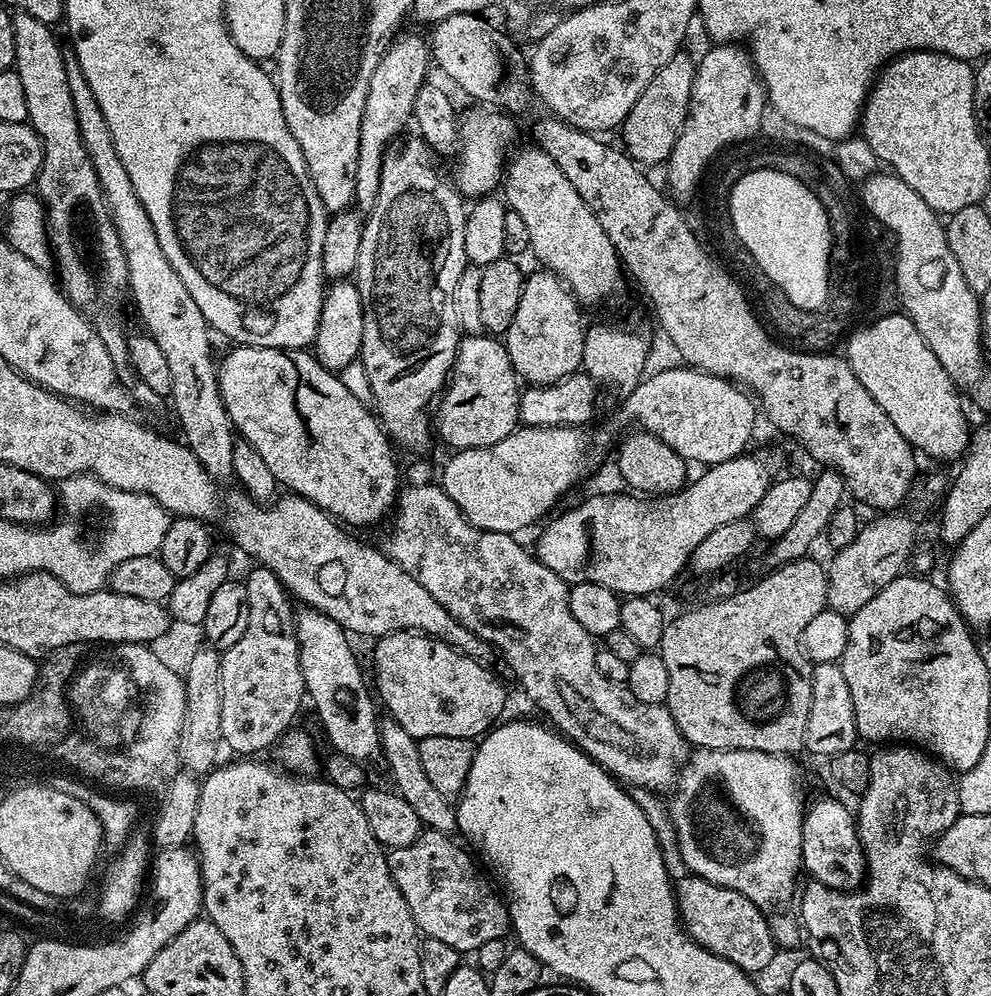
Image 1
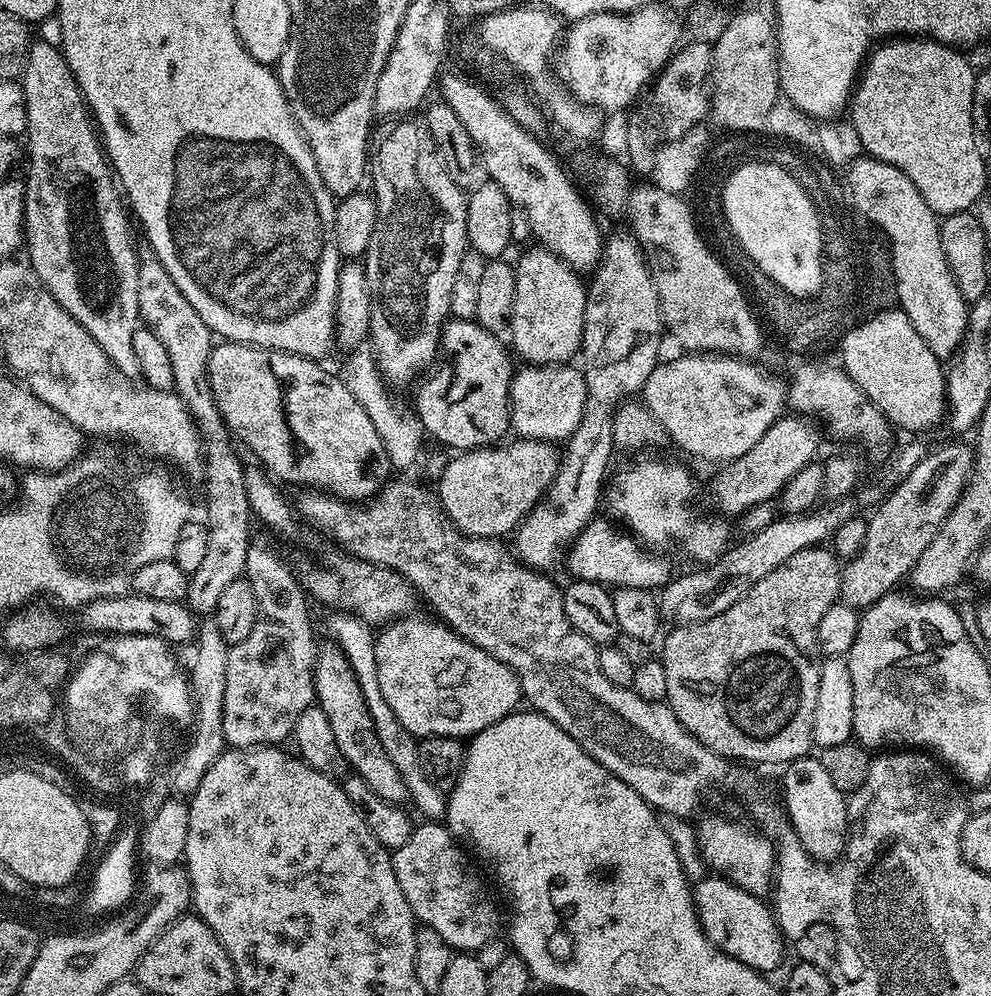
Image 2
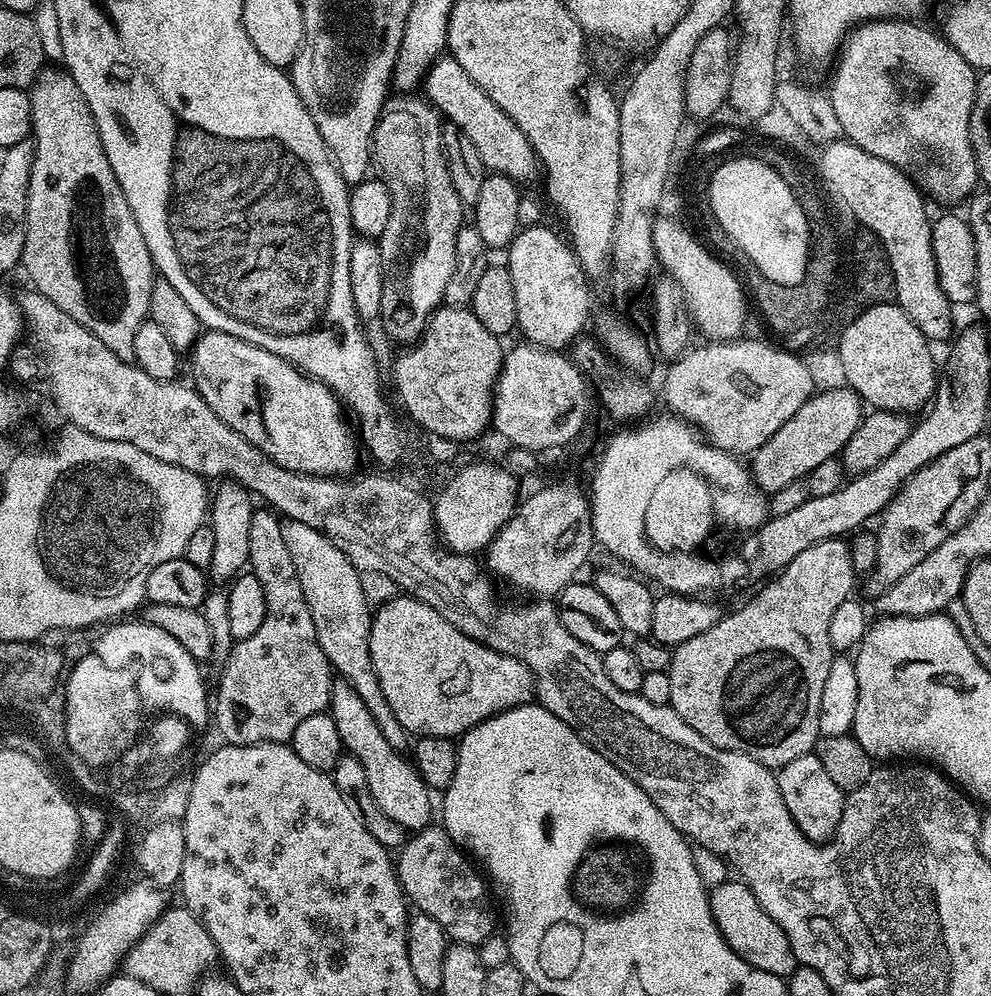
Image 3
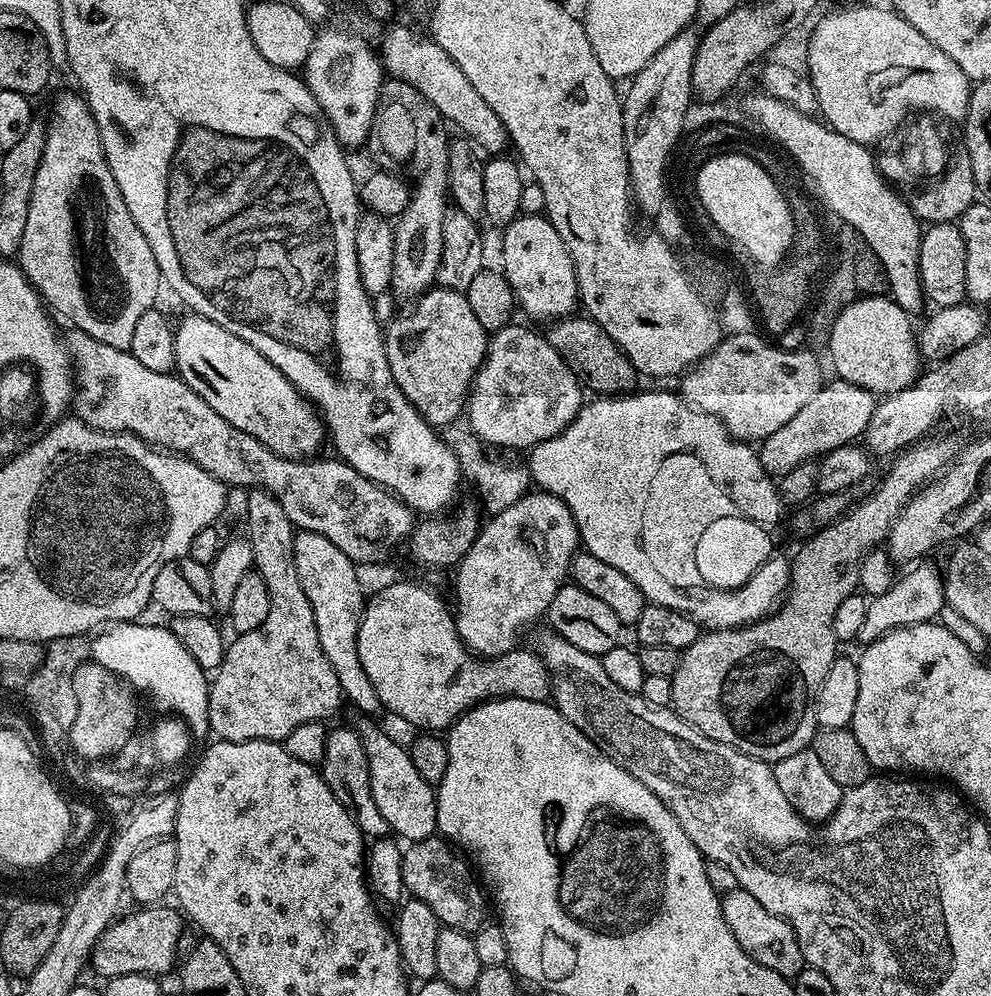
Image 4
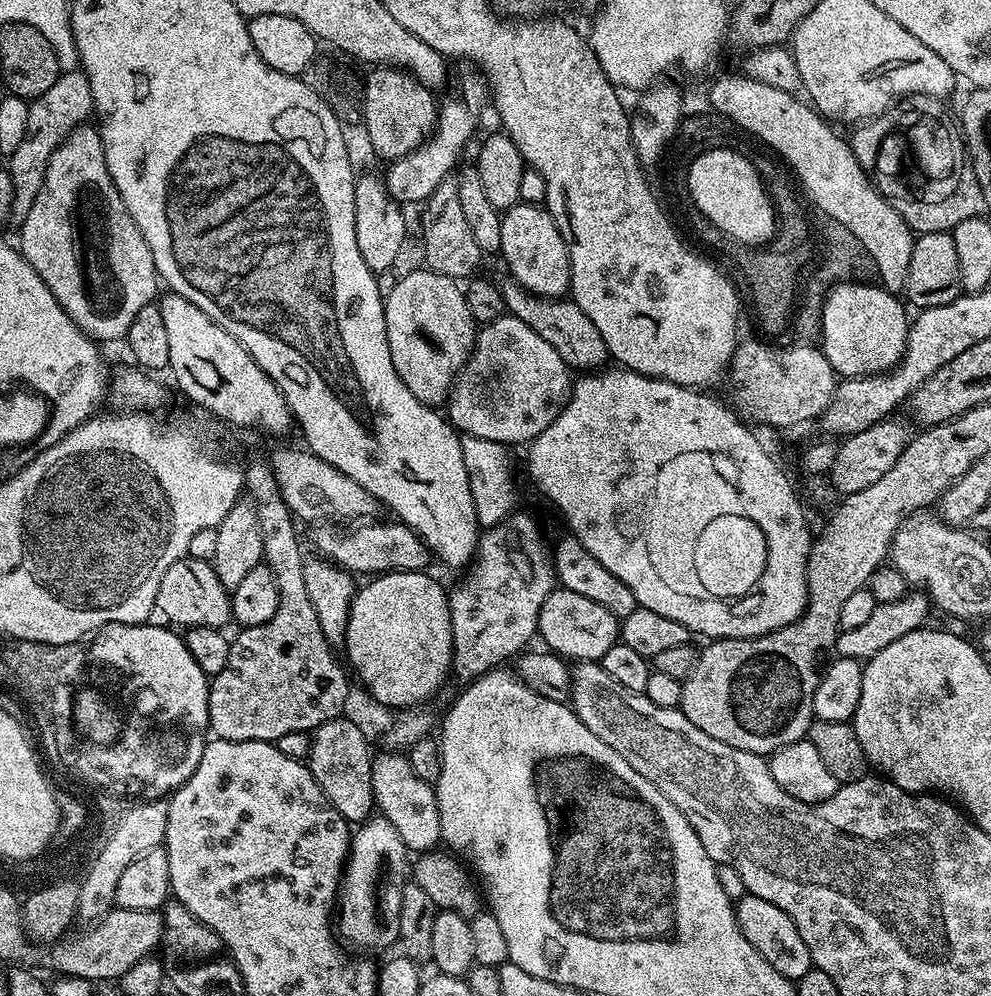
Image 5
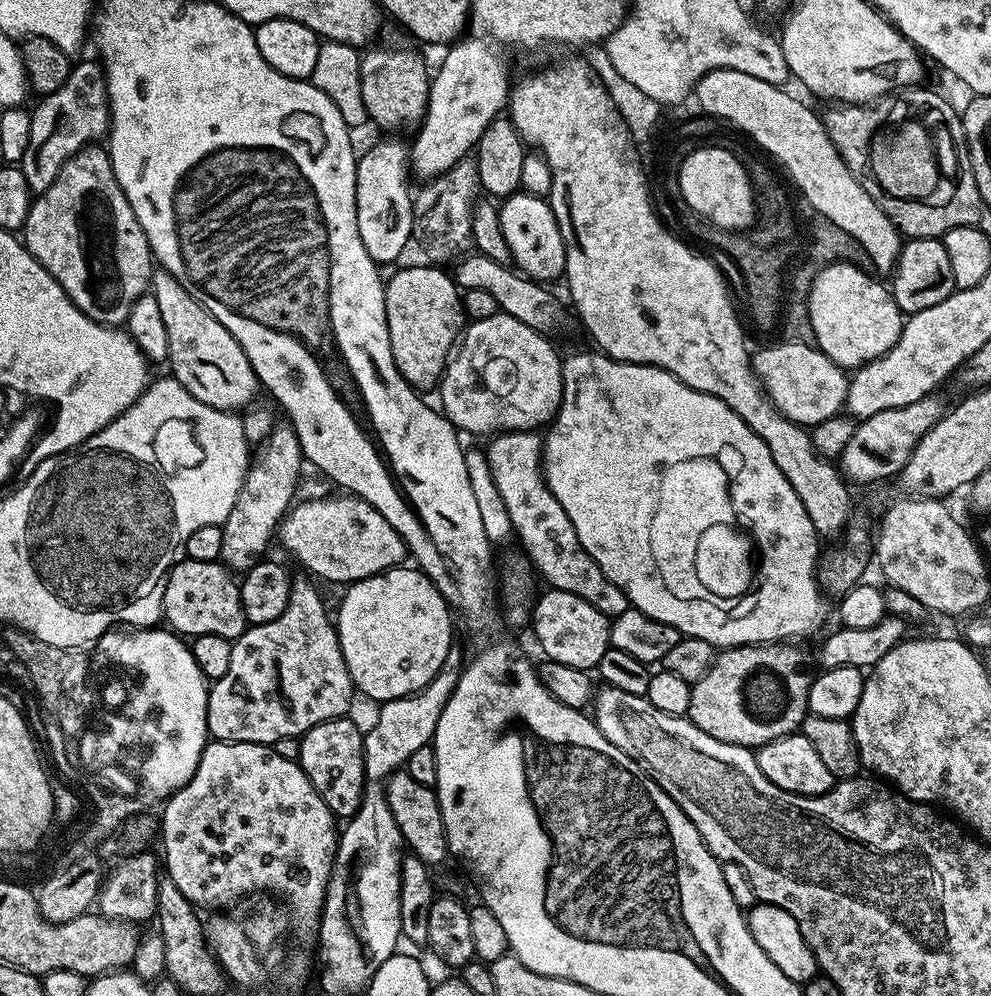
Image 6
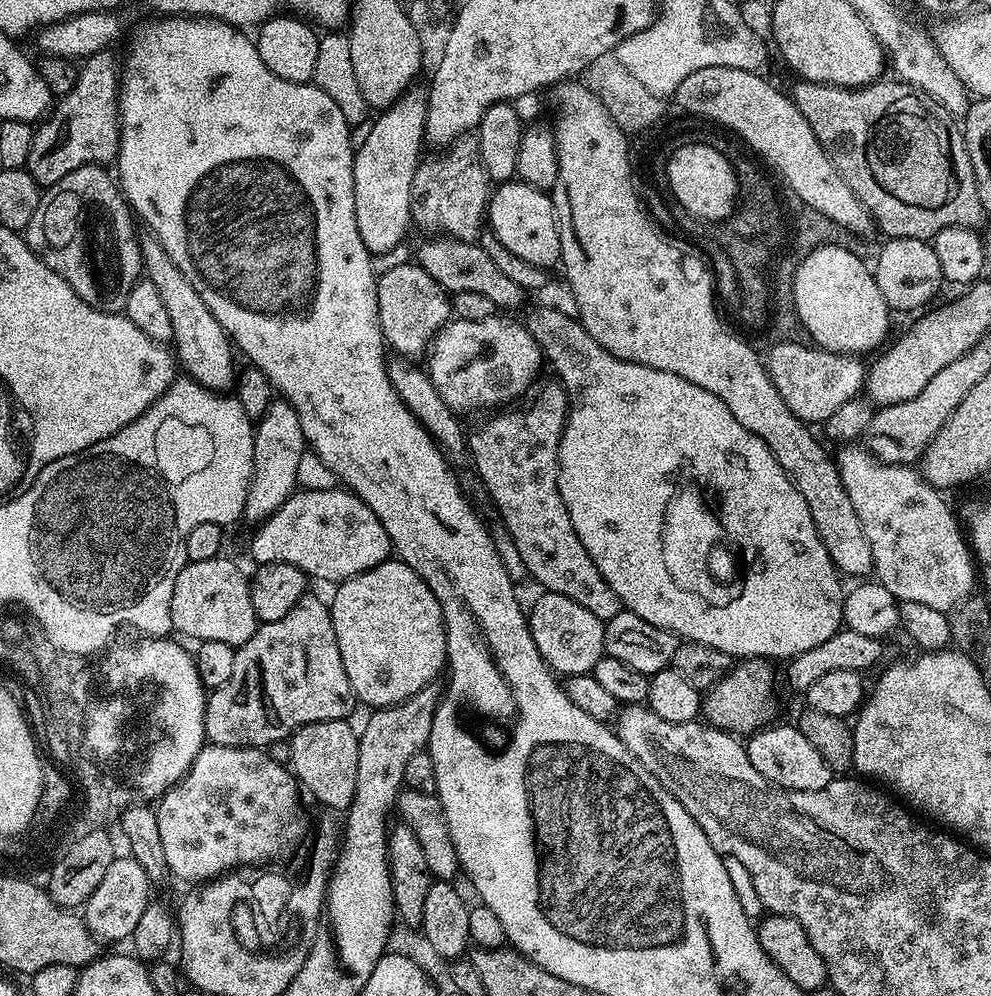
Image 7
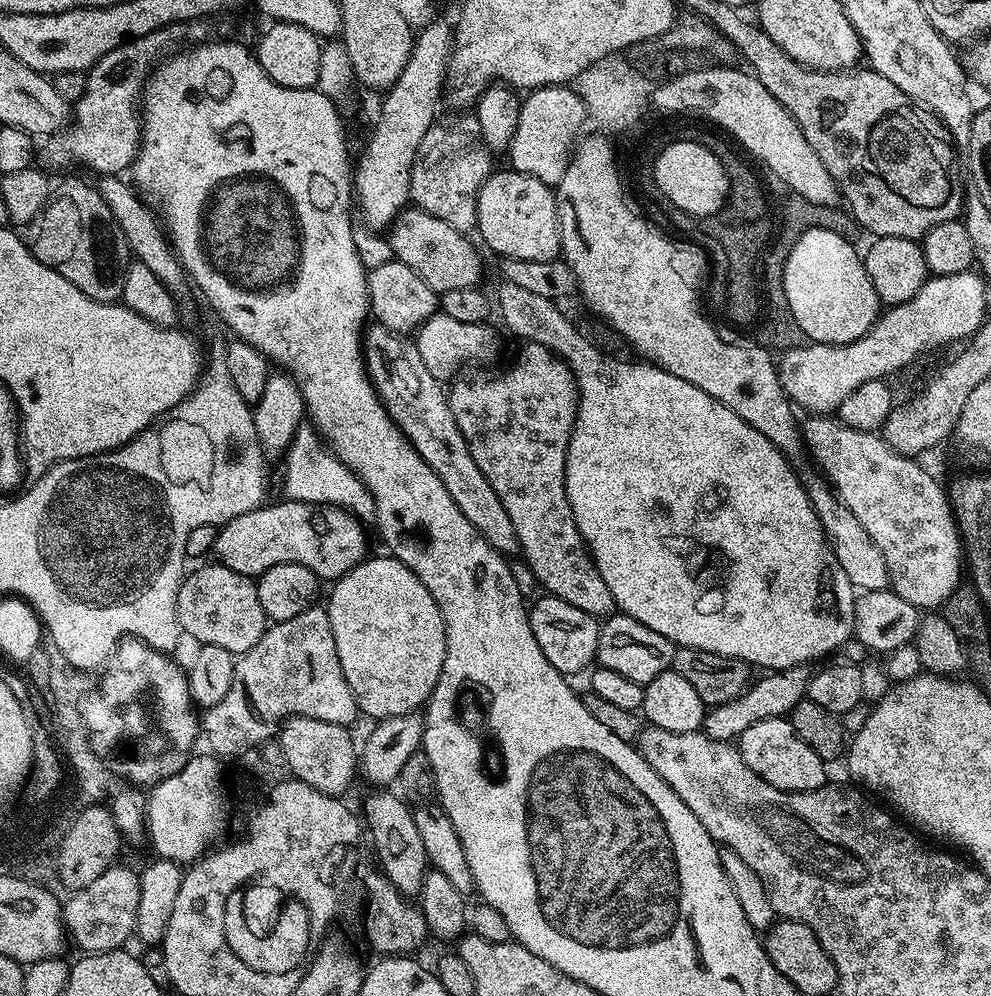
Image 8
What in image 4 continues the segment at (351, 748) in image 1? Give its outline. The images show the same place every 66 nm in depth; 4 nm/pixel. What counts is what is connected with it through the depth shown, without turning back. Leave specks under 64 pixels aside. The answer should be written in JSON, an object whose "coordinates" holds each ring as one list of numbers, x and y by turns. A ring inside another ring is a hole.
{"coordinates":[[360,718,360,721,355,721,354,727,360,733,362,746,366,746,366,762,370,762,370,790,374,793,374,802,382,818,386,818,389,829,397,832,395,835,404,842,437,835,436,788,418,774,407,747,403,743,400,745,394,737,387,736,376,723,372,718]]}

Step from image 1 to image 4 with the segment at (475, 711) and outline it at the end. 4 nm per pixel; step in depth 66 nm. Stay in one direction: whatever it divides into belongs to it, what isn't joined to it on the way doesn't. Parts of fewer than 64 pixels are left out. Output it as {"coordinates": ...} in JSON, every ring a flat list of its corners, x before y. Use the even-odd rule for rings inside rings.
{"coordinates":[[408,580,386,585,373,600,371,597,365,603,364,616,358,626,358,656,374,690,378,690,381,705,398,719,420,728,416,730,447,730,461,714,485,700,513,696,547,701,552,694,552,676,535,651,517,650,495,658,481,658,469,652,456,629,453,609,449,605,447,608,443,598,435,596,430,589]]}

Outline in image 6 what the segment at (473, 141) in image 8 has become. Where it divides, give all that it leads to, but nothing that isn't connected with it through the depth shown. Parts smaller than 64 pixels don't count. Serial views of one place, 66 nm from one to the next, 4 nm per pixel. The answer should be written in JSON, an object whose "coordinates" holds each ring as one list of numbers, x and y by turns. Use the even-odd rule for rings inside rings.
{"coordinates":[[465,158,460,160,450,170,446,170,442,175,436,176,432,180,423,181,419,185,420,189,415,189,412,197,412,235,415,243,420,243,424,247,424,252,429,256,431,263,436,266,447,265,447,260,455,261,465,254,473,251,472,231,470,222,472,221,472,206,477,203,482,189,478,178,478,166,475,159]]}

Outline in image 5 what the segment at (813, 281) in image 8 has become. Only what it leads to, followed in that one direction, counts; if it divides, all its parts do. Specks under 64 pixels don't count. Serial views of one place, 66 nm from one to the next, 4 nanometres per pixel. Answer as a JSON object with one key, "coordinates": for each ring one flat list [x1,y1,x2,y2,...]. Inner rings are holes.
{"coordinates":[[858,282,837,284,824,297,820,310,822,351,832,369,844,378,875,376,877,372,895,368,904,354,910,323,910,316,904,313,905,305,900,305,887,288,875,283,854,283]]}

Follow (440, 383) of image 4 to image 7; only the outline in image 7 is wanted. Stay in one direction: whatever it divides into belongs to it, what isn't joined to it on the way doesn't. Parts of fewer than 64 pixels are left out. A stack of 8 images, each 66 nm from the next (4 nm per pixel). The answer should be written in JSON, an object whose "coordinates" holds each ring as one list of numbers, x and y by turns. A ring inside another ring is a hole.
{"coordinates":[[419,263,396,264,379,273,376,282,378,318,387,347,397,357,420,358,429,351,437,332,452,316,452,301,442,285,434,282]]}

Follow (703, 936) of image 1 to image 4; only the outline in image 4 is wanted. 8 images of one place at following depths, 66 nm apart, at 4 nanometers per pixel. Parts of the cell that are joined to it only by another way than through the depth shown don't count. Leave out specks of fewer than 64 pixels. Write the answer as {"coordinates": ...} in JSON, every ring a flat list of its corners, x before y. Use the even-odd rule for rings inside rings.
{"coordinates":[[737,886,732,892,723,893,720,905,726,918,726,926,730,926,734,938,738,938,738,946,742,946,742,950,746,950,746,954,750,954,754,962,774,970,774,974,789,978,796,977,806,967,802,946,798,946,794,930,786,921,778,918,778,914,770,914,770,910,766,910,766,906,762,906,762,902,754,898,754,894]]}

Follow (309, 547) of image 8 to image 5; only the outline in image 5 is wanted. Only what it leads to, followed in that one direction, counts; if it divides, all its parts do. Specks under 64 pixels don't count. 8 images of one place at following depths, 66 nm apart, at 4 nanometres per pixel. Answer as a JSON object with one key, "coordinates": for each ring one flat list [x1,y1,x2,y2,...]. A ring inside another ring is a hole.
{"coordinates":[[364,522,361,528,356,528,353,532,339,532,338,529,332,528,336,526,320,526,315,529,316,532,316,548,321,557,331,560,337,564,339,568,346,569,347,572,359,574,359,572,368,572,367,574,383,574,385,572,419,572,427,569,430,561,430,553,428,547,424,545,416,533,409,530,406,525,399,522,391,522,392,524,368,524,372,522]]}

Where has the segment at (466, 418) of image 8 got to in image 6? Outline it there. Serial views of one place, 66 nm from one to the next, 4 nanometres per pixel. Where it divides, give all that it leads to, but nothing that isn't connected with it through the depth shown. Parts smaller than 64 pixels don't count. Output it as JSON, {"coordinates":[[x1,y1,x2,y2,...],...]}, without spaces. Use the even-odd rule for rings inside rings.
{"coordinates":[[536,430,502,432,493,435,488,442,486,453,490,474,510,516,515,539,520,539,528,555,527,563,534,569,535,575,537,572,548,583,545,585,549,589,578,594,578,598,590,602,594,610,602,610,604,616,621,616,630,606,626,594,618,590,618,586,614,586,614,582,602,574,598,562,586,554,582,542,578,542,578,534,574,534,574,522,566,518,562,502,550,494,550,486,544,481,541,433]]}

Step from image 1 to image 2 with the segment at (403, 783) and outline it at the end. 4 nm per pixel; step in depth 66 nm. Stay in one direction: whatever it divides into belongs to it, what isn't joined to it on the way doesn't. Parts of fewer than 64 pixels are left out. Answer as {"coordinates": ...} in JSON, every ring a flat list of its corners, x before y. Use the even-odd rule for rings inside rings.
{"coordinates":[[339,610,331,613,328,620,328,632,331,643,340,649,340,653,350,662,350,670,354,670,354,678,358,678,358,686,362,686,362,698,366,698,366,710,370,710,370,718,374,722,374,734,378,734,378,742,382,742,382,750,386,750,386,755,390,757,390,762,394,762,394,767,398,769,398,774,402,774,402,782,406,782,408,800,418,811,423,819,428,822,440,822,446,816,446,796,426,778,422,771,422,762,418,762,418,746,420,740,402,722,398,722,394,710,390,710,390,705,386,702,386,697,382,694,382,686,378,686,378,662,374,658,376,641,374,639,373,625,367,624,365,620,359,620,351,612]]}

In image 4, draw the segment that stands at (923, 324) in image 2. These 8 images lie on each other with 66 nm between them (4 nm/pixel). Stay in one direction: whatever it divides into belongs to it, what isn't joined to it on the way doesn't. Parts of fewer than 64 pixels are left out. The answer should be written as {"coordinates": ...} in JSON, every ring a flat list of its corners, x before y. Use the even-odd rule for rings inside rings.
{"coordinates":[[759,94,748,96,744,108,752,120,757,120,782,146,809,181,816,183,822,204,842,218,858,235,861,235,877,255,884,268,887,291,891,299,904,312,916,314,924,288,920,284,920,238,922,224,912,205,884,181,882,173,876,169,876,160,865,145,854,142,809,113,792,107,776,96]]}

